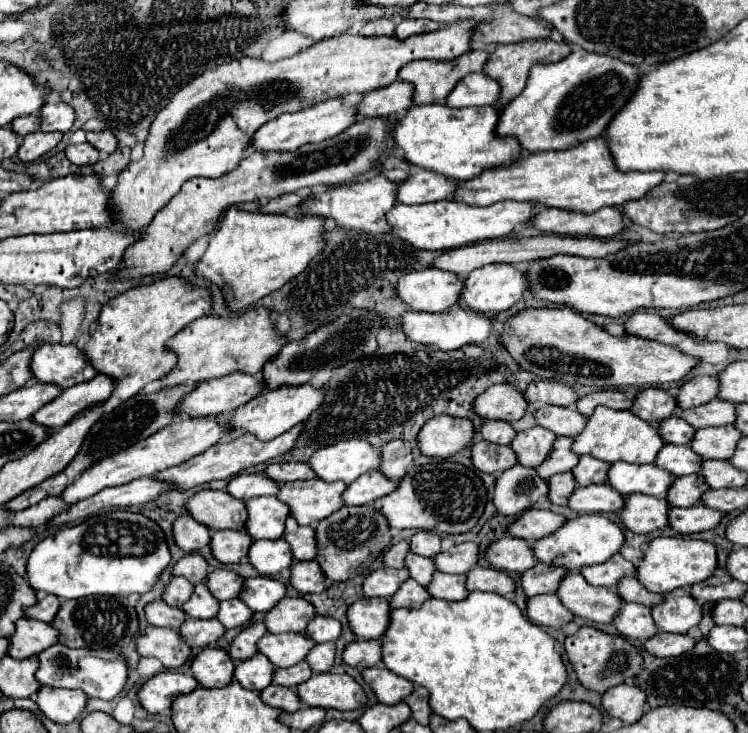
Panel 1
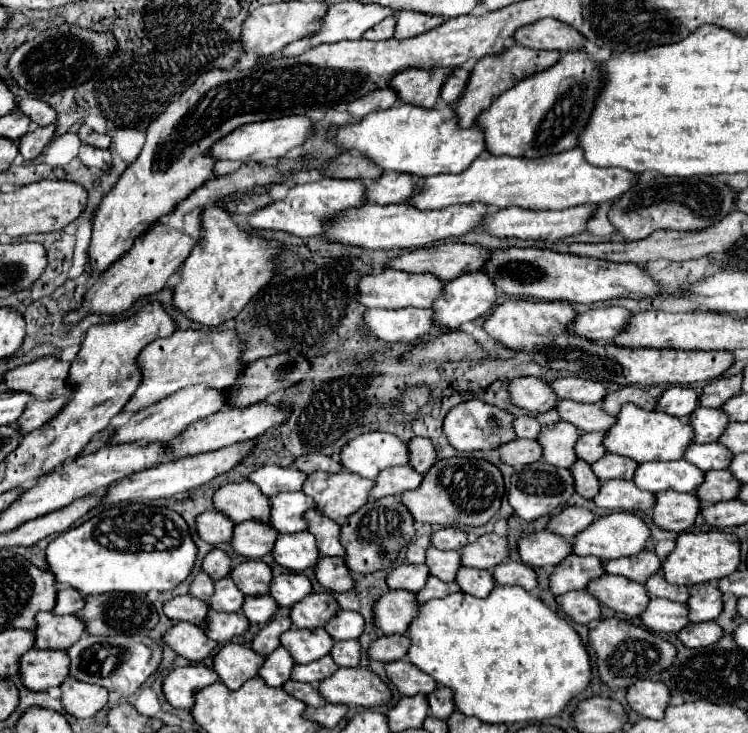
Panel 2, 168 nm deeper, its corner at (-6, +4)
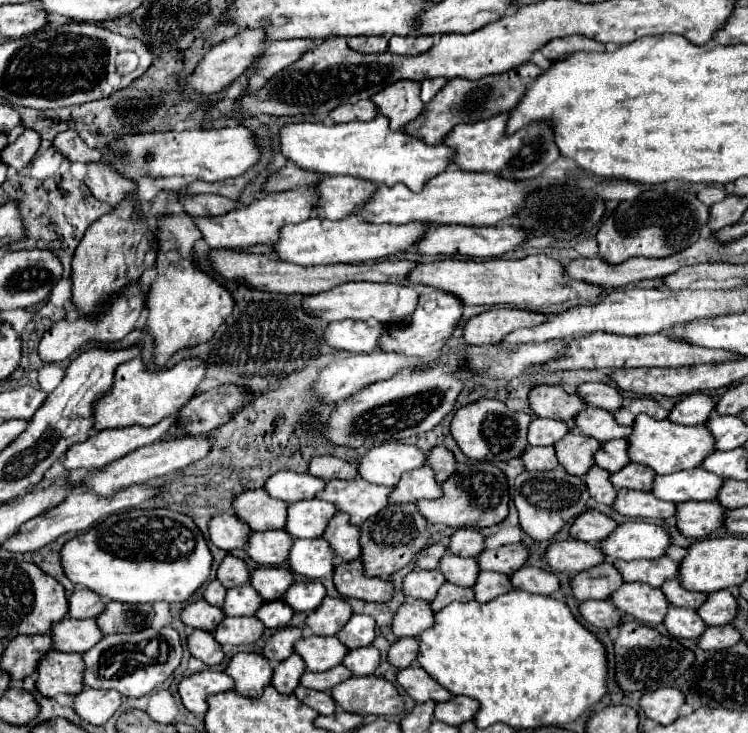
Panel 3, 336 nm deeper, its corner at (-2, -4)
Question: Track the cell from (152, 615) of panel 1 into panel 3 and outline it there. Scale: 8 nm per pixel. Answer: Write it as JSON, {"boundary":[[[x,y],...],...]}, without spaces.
{"boundary":[[[195,601],[189,603],[183,611],[181,611],[181,621],[187,627],[193,629],[203,629],[203,631],[213,631],[221,619],[223,619],[223,611],[221,607],[213,607],[207,601]]]}

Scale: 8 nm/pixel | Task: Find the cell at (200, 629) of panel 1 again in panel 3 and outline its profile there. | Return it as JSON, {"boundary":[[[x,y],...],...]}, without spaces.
{"boundary":[[[225,617],[213,631],[213,637],[221,645],[245,645],[255,643],[263,635],[263,623],[255,617]]]}

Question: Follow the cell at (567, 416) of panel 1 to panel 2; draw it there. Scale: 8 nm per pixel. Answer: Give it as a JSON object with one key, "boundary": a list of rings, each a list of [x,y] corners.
{"boundary":[[[561,399],[557,411],[563,421],[577,425],[581,431],[607,431],[613,427],[615,417],[607,415],[599,403],[577,403],[569,399]]]}

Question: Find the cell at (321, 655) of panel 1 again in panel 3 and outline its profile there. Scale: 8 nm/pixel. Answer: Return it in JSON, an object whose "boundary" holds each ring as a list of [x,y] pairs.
{"boundary":[[[361,647],[353,649],[345,655],[343,665],[353,675],[371,675],[379,665],[379,651],[375,647]]]}

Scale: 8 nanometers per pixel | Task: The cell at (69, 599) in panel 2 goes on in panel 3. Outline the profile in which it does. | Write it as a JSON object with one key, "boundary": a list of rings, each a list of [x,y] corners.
{"boundary":[[[75,589],[69,597],[67,597],[67,603],[69,603],[69,617],[71,619],[93,619],[97,617],[105,603],[101,601],[101,597],[89,589]]]}

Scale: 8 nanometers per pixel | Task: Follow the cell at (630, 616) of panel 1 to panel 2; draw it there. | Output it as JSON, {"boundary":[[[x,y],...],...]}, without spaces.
{"boundary":[[[651,599],[649,609],[641,615],[647,629],[655,633],[677,633],[689,625],[687,603],[675,603],[669,599]]]}

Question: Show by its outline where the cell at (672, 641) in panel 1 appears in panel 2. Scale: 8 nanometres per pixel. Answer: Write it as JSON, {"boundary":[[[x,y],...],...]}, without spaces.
{"boundary":[[[715,621],[691,623],[681,633],[677,633],[677,637],[687,647],[707,647],[707,645],[713,645],[717,639],[723,637],[723,629]]]}

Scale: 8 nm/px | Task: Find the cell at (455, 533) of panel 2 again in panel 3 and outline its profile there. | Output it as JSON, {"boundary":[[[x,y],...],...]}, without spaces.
{"boundary":[[[457,529],[449,537],[447,551],[459,557],[477,557],[483,551],[483,535],[477,529]]]}

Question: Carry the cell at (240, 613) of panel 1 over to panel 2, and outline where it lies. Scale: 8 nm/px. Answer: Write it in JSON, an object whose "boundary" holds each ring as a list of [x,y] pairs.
{"boundary":[[[247,595],[243,613],[251,623],[267,623],[275,617],[279,605],[271,595]]]}

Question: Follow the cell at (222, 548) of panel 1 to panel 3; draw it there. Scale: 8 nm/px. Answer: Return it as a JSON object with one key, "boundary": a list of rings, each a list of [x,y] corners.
{"boundary":[[[283,529],[251,533],[247,541],[247,555],[259,565],[283,563],[287,559],[291,543],[293,537],[289,537]]]}

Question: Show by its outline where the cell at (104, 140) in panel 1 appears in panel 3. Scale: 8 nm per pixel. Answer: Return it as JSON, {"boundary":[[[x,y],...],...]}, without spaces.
{"boundary":[[[63,131],[55,137],[53,145],[69,159],[69,161],[81,161],[81,163],[87,163],[87,161],[99,161],[101,159],[101,153],[99,149],[91,149],[81,137],[77,131]]]}

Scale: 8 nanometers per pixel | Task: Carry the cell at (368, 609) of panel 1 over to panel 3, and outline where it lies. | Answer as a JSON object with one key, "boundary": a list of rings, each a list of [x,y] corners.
{"boundary":[[[405,601],[391,623],[391,629],[397,639],[401,637],[419,637],[425,629],[433,625],[433,611],[427,601]]]}

